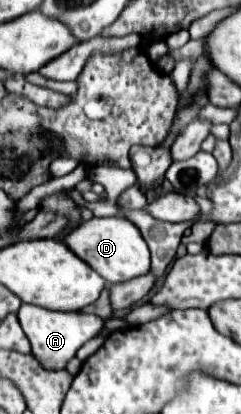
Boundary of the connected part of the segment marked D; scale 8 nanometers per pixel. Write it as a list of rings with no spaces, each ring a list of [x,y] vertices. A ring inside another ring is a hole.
[[[91,218],[89,222],[79,224],[79,228],[73,230],[73,236],[67,234],[63,242],[69,244],[69,248],[79,258],[83,258],[97,274],[101,274],[109,284],[127,282],[131,278],[149,274],[149,248],[137,226],[131,224],[127,218]]]

